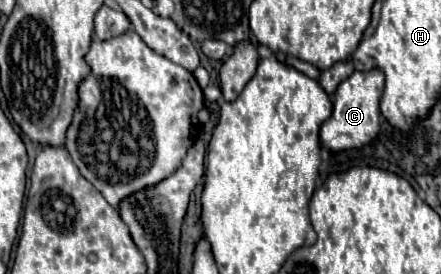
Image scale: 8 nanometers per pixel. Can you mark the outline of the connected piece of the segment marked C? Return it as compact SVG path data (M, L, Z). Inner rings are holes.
M377 69L369 73L355 71L351 77L347 77L333 95L331 117L321 125L321 131L319 131L321 145L331 153L345 151L345 149L359 149L363 145L369 145L379 133L379 117L381 117L379 101L381 101L383 89L385 89L385 77Z

